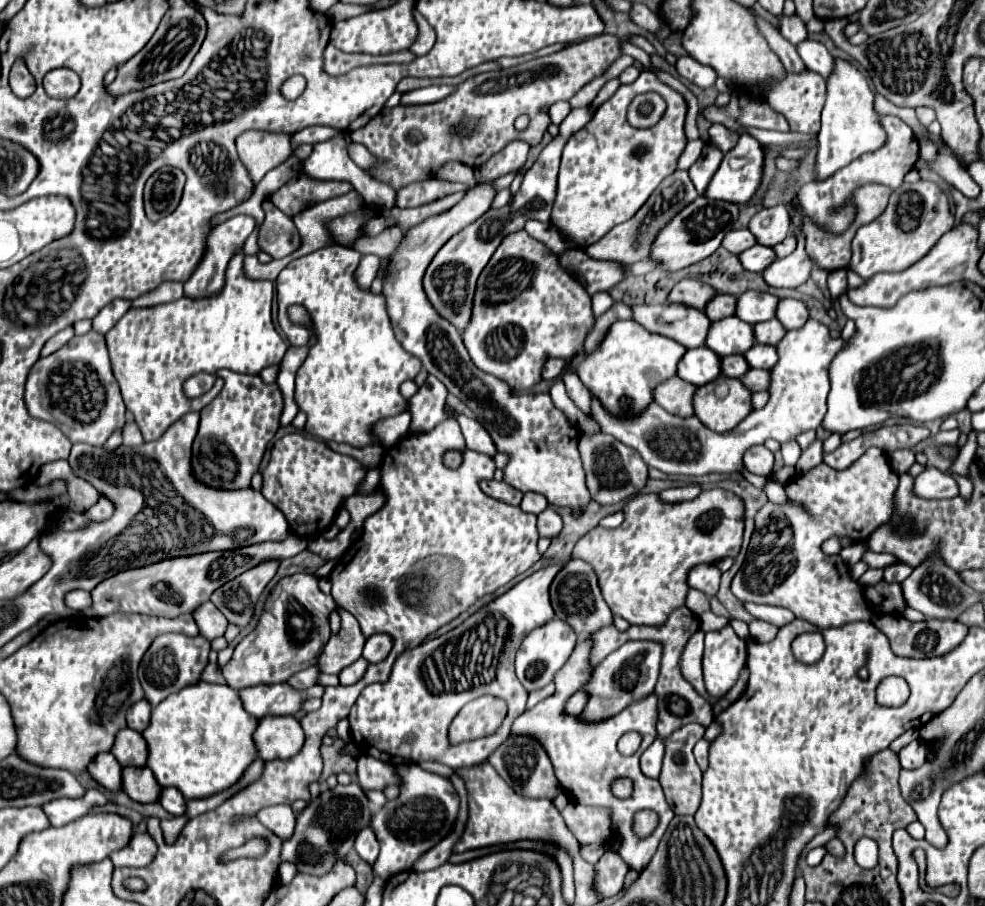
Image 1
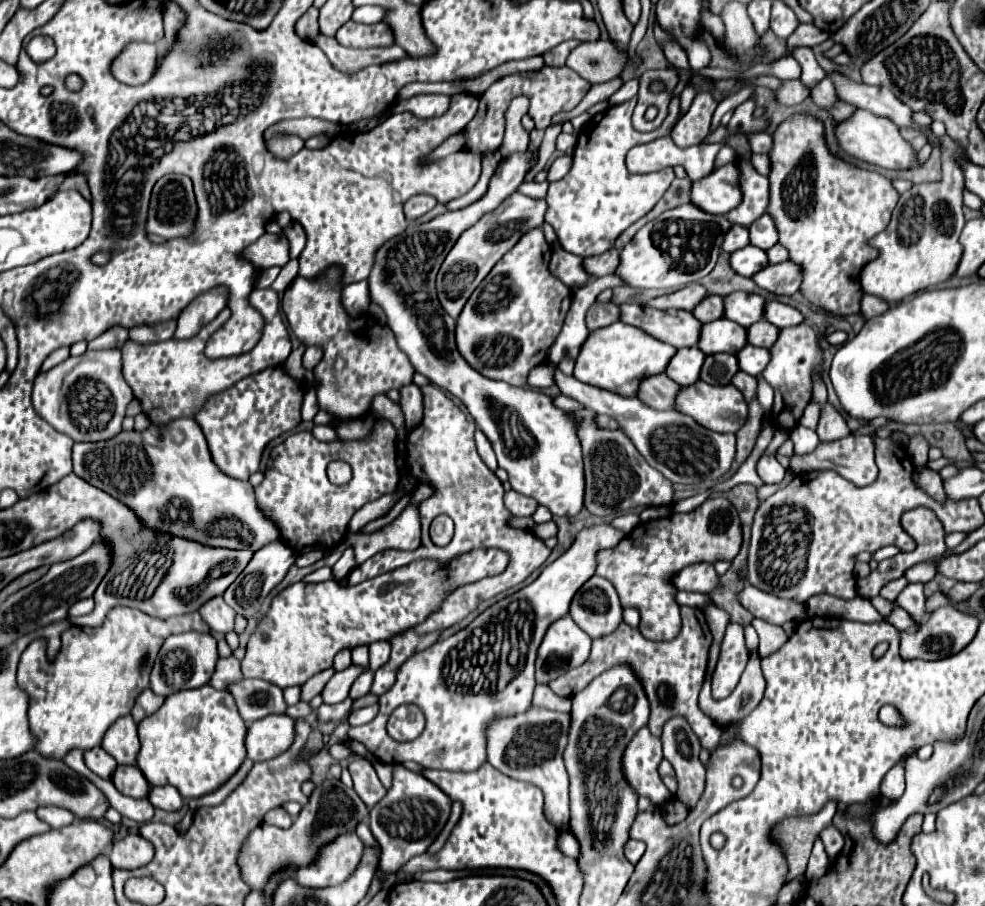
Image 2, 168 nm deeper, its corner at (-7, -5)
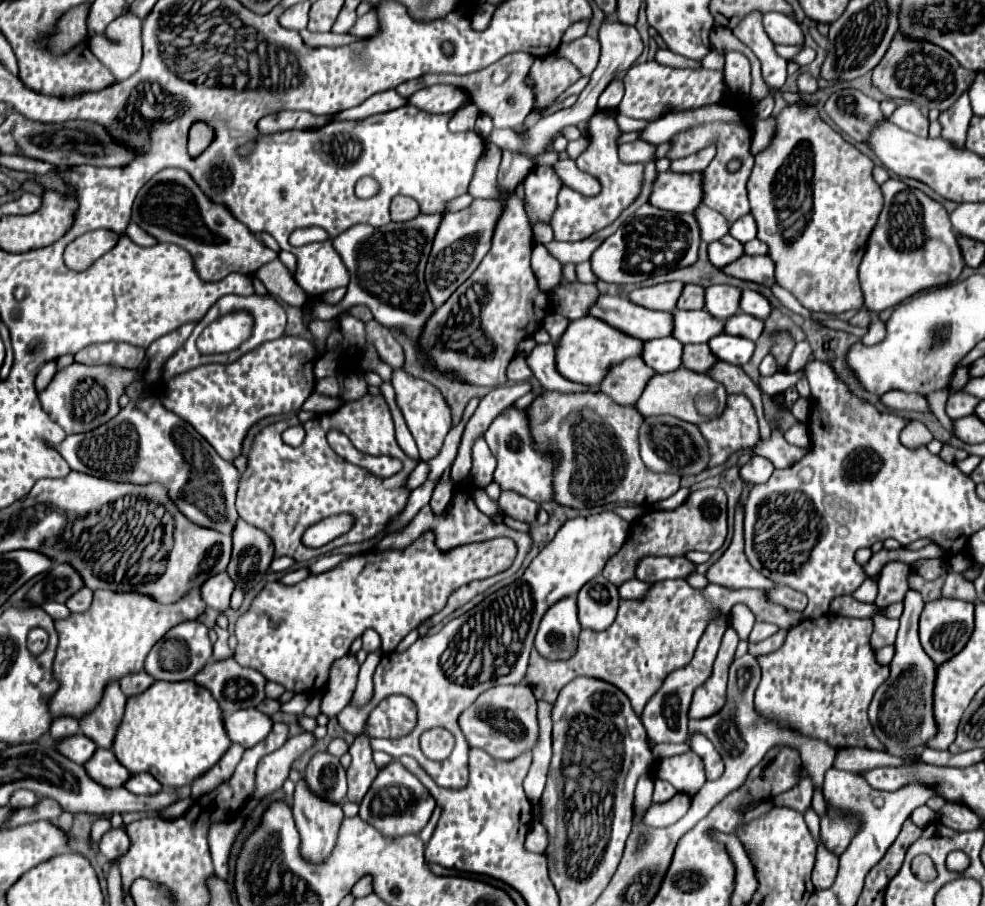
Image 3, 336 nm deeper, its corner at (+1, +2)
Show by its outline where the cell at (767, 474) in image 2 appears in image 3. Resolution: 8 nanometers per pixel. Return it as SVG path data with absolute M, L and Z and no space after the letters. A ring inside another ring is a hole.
M754 455L746 465L740 467L740 479L744 483L766 483L774 471L774 465L764 459Z

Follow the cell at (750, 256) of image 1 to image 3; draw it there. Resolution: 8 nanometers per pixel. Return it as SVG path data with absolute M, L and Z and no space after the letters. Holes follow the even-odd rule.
M724 235L722 239L718 239L714 243L708 243L708 259L718 269L736 261L740 255L744 255L744 245L738 243L730 235Z

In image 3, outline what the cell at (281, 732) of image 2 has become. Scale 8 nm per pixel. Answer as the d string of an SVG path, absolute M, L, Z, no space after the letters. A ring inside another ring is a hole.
M242 709L224 715L224 729L232 743L238 743L248 749L266 739L266 735L272 729L272 721L258 709Z

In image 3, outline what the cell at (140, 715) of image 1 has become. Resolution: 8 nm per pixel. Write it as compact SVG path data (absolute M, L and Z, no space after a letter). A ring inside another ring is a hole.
M144 669L138 671L138 673L134 673L134 675L124 675L124 677L120 679L120 687L122 687L122 691L124 691L126 697L144 693L152 683L154 683L154 679L152 679L150 675L146 675Z

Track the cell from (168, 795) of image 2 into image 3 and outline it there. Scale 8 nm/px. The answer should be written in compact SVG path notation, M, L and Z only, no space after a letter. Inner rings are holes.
M146 773L130 775L130 779L124 783L124 787L136 795L154 795L162 789L162 785L152 775L146 775Z

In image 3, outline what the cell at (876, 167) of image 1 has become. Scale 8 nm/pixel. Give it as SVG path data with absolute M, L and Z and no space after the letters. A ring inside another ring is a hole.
M914 103L898 105L896 111L890 115L890 123L898 125L898 127L904 129L904 131L916 133L916 135L920 135L920 137L928 137L930 121L928 121L928 117L920 111L920 107L914 105Z

